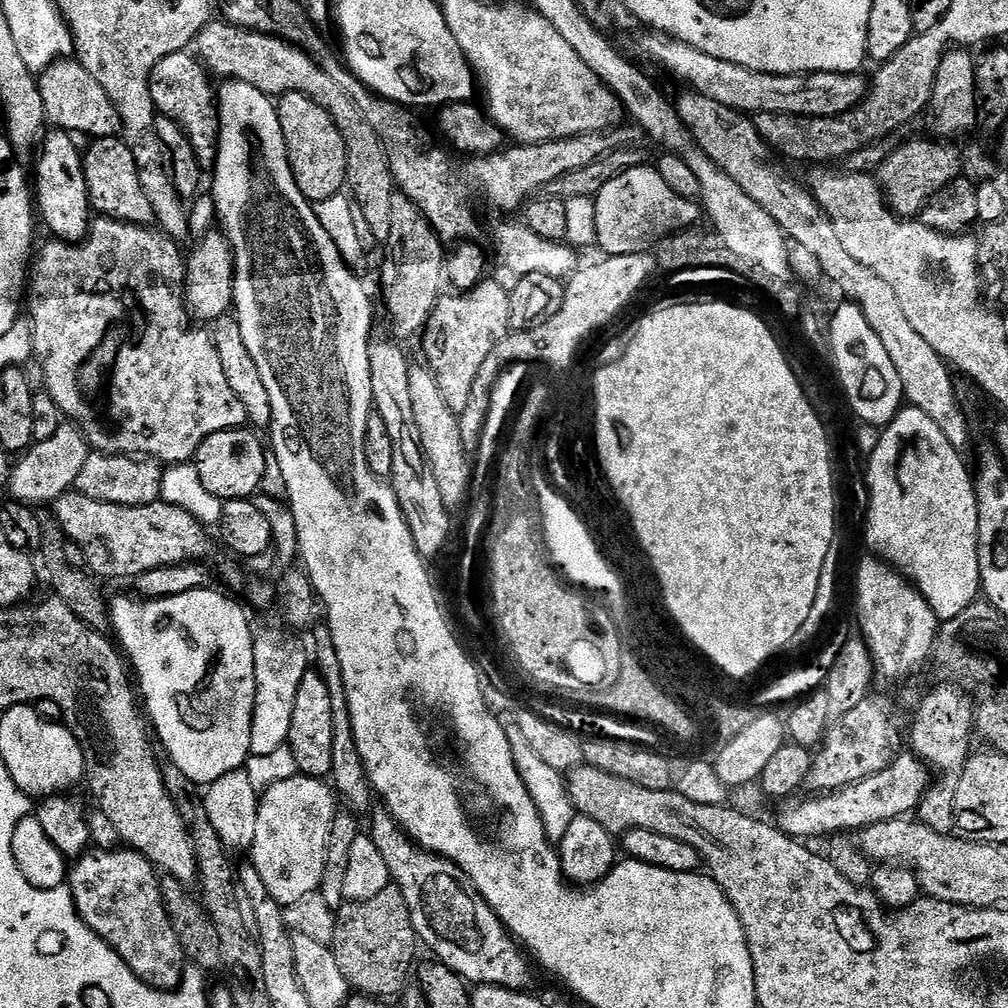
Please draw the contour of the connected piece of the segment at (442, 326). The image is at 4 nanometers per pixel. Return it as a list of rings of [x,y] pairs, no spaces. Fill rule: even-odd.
[[[485,278],[472,288],[452,294],[456,296],[448,295],[441,295],[424,327],[422,339],[427,367],[436,375],[450,410],[458,414],[466,410],[466,402],[470,402],[474,378],[478,378],[482,362],[486,362],[494,346],[513,331],[512,293],[498,281]]]

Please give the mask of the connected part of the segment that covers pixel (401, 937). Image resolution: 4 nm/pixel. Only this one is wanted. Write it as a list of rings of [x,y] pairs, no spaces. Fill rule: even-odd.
[[[389,886],[382,890],[382,894],[374,894],[374,898],[369,900],[345,902],[340,905],[335,915],[336,933],[330,947],[338,962],[338,970],[342,970],[349,985],[357,993],[373,998],[399,997],[409,983],[408,975],[411,972],[413,975],[414,965],[417,963],[416,948],[418,949],[418,937],[414,930],[414,922],[410,918],[410,906],[406,904],[402,890]]]

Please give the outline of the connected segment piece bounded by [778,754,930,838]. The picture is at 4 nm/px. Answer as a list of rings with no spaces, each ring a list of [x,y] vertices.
[[[897,755],[887,768],[883,768],[878,774],[868,776],[862,782],[851,784],[848,788],[841,788],[838,792],[813,795],[808,798],[812,800],[804,800],[801,804],[786,809],[781,814],[780,820],[778,819],[780,831],[793,838],[852,834],[857,830],[874,826],[878,822],[899,820],[915,813],[930,787],[930,779],[928,780],[930,768],[919,756],[907,755]]]

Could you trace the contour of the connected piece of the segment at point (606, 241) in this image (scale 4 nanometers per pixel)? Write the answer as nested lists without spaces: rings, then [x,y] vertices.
[[[652,166],[626,170],[626,174],[614,178],[594,199],[596,244],[604,256],[643,252],[648,246],[644,244],[667,241],[673,234],[691,229],[695,225],[692,223],[702,216],[701,205],[676,194]]]

